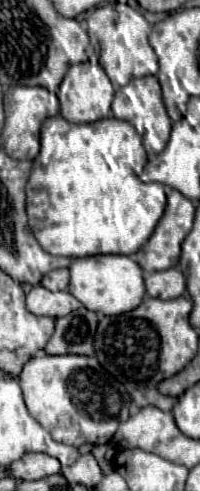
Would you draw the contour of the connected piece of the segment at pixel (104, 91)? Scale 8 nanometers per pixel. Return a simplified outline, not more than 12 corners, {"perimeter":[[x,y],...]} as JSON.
{"perimeter":[[72,64],[58,88],[60,116],[110,116],[114,86],[102,66]]}

